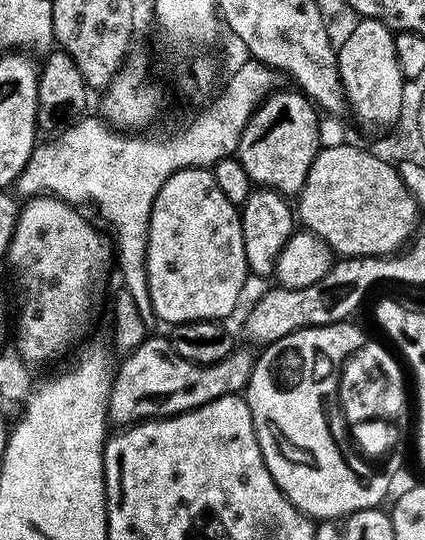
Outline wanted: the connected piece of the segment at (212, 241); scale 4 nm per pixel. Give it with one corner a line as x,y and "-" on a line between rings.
197,167
195,169
180,169
158,191
154,199
154,207
150,215
150,231
148,232
148,286
150,287
150,303
154,307
157,318
161,322
169,321
169,326
190,324
192,321
220,321
226,319
236,309
240,301
240,292
244,289
244,280
249,280
248,264
246,263
246,247
242,243
242,223
240,222
240,209
222,191
220,184
216,182
215,172
208,167

